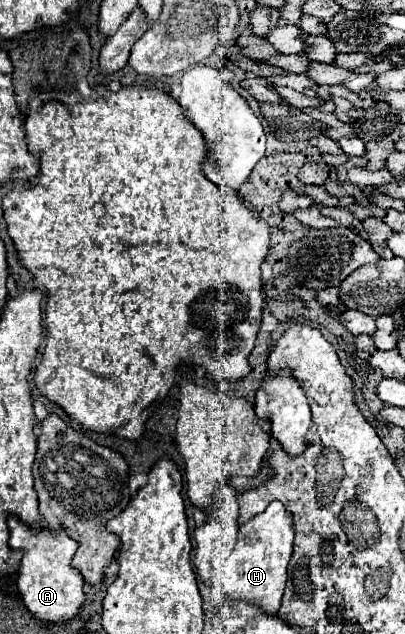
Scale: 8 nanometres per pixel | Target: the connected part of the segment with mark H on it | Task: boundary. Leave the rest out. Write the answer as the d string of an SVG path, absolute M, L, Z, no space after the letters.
M272 501L262 513L258 513L238 529L238 541L224 565L224 591L228 595L236 595L240 599L256 603L268 613L276 613L280 609L280 599L288 577L286 567L292 555L292 541L294 515L286 511L286 507L280 501Z

